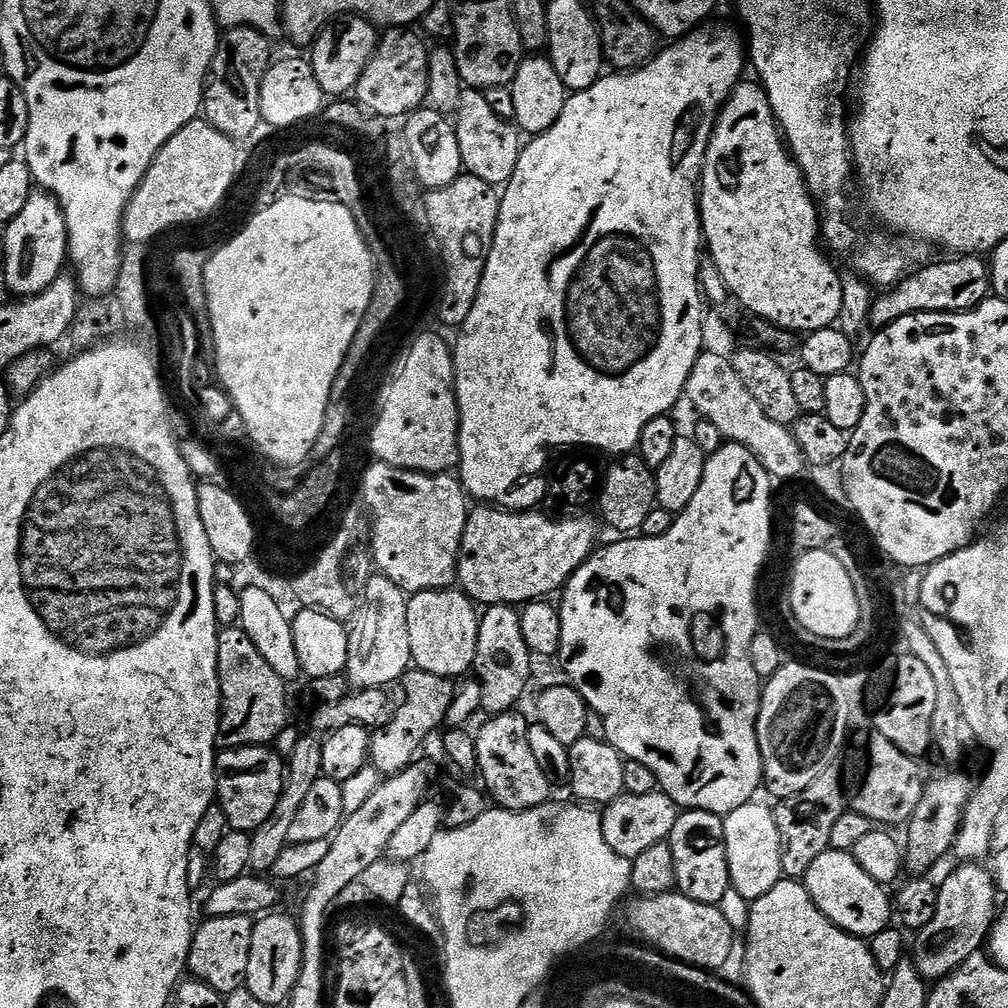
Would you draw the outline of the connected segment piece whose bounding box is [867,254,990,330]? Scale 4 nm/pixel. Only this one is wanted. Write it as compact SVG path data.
M960 254L948 259L952 260L940 260L937 264L925 263L909 272L899 284L881 291L881 296L871 301L867 323L873 324L873 329L879 330L910 314L969 312L971 308L978 307L983 300L989 299L988 265L979 255Z

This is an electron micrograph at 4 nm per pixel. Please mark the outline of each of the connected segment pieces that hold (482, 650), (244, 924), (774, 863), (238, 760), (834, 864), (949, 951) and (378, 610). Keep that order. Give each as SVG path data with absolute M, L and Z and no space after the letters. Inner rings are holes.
M489 605L480 618L472 667L482 686L481 711L488 716L513 711L528 688L532 663L534 657L522 637L520 612L511 605Z
M213 916L205 921L201 928L199 925L193 931L187 971L195 979L201 980L223 994L245 987L250 966L253 917Z
M752 801L723 817L723 836L727 866L730 870L730 886L734 892L750 902L768 894L783 877L780 866L779 835L773 807L761 802Z
M268 746L251 748L226 748L216 758L216 800L224 802L228 796L228 780L236 787L240 797L233 802L228 817L228 827L233 832L243 832L248 829L255 830L262 820L274 814L274 806L278 806L278 797L284 792L284 777L286 775L286 760L282 755L271 752ZM260 756L260 764L248 764ZM228 776L228 780L227 780ZM248 776L260 776L260 797L244 796L248 792Z
M827 850L810 863L802 877L802 883L808 889L810 898L822 910L830 922L834 922L844 932L852 936L870 938L882 929L889 927L894 916L894 904L886 893L885 885L874 882L862 866L853 858L851 852Z
M964 862L956 867L960 868L954 869L944 881L939 881L938 906L934 910L934 918L930 918L928 925L915 933L916 941L910 944L910 960L915 964L918 974L928 982L942 979L962 966L970 954L981 951L992 929L998 891L991 871L972 862Z
M379 574L369 575L360 597L348 634L347 683L356 690L395 685L412 664L410 630L406 626L409 597L390 578Z

